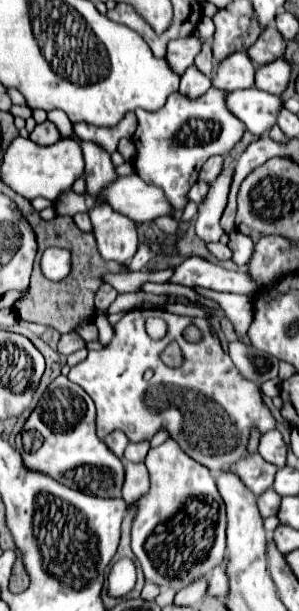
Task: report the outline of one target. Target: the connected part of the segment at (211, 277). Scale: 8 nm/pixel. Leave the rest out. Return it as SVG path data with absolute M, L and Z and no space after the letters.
M189 257L175 267L169 283L179 283L185 287L205 287L213 291L229 291L241 295L253 295L257 283L247 279L247 273L229 273L223 267L217 267L201 257Z

